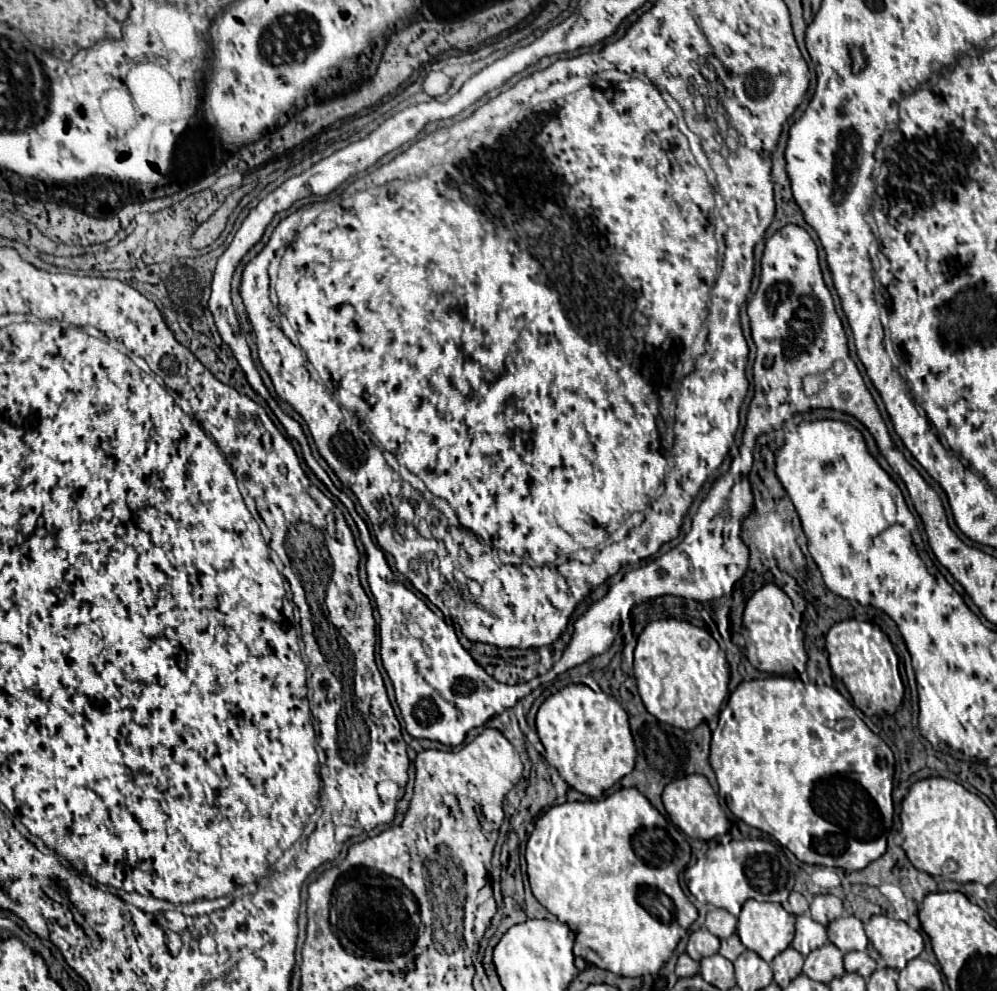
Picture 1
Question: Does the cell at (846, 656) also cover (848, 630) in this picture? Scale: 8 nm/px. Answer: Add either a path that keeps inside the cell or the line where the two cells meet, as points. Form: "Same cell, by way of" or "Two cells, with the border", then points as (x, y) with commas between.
Same cell, by way of (847, 643)

